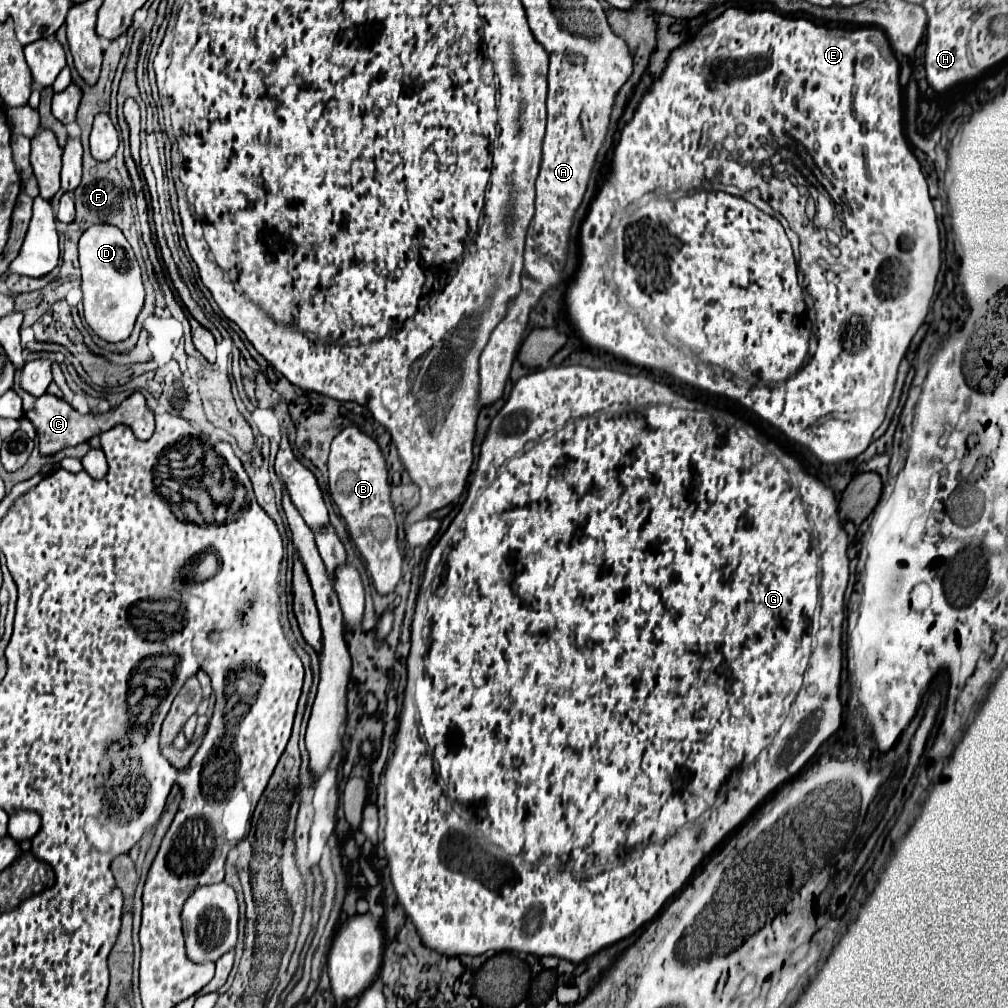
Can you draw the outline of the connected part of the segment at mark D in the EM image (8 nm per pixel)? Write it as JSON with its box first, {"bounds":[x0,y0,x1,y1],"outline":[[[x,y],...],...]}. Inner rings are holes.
{"bounds":[79,224,145,342],"outline":[[[93,224],[79,238],[79,262],[83,274],[83,316],[85,322],[107,342],[125,340],[143,306],[145,290],[141,268],[133,248],[117,226]]]}

